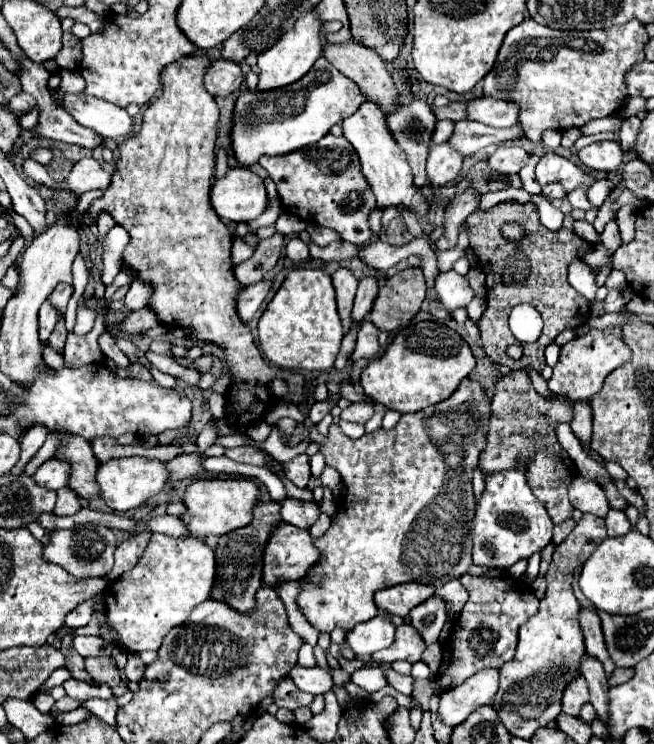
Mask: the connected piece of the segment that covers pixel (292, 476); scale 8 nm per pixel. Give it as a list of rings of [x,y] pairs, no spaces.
[[[306,454],[296,456],[294,460],[282,464],[284,468],[284,476],[298,488],[306,488],[310,482],[310,458]]]

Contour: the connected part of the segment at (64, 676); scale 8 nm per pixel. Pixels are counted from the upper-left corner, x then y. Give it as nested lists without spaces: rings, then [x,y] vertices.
[[[60,668],[60,670],[56,670],[56,672],[54,672],[54,674],[48,678],[48,682],[46,682],[46,684],[40,688],[40,692],[46,692],[50,686],[56,686],[56,684],[64,684],[68,678],[72,678],[72,676],[70,676],[70,672],[68,672],[66,668]]]

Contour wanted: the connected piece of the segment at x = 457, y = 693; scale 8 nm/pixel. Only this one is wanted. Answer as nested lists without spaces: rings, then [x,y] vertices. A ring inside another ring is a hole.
[[[482,670],[480,674],[474,674],[472,678],[468,678],[466,682],[462,682],[460,686],[444,692],[440,696],[440,710],[442,710],[444,724],[450,726],[450,728],[462,724],[474,710],[478,710],[484,704],[490,704],[492,696],[496,692],[498,692],[498,670]]]

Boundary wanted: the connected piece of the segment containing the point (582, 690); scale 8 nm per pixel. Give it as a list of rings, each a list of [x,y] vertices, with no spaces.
[[[576,676],[564,690],[564,696],[562,696],[562,712],[566,714],[572,714],[572,716],[578,716],[582,704],[588,702],[588,686],[584,682],[584,678]]]

